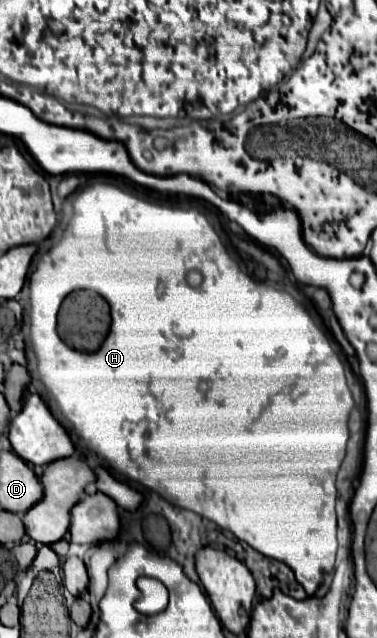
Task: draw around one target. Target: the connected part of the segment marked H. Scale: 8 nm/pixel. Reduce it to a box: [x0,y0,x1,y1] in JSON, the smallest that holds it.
[30,184,354,596]

